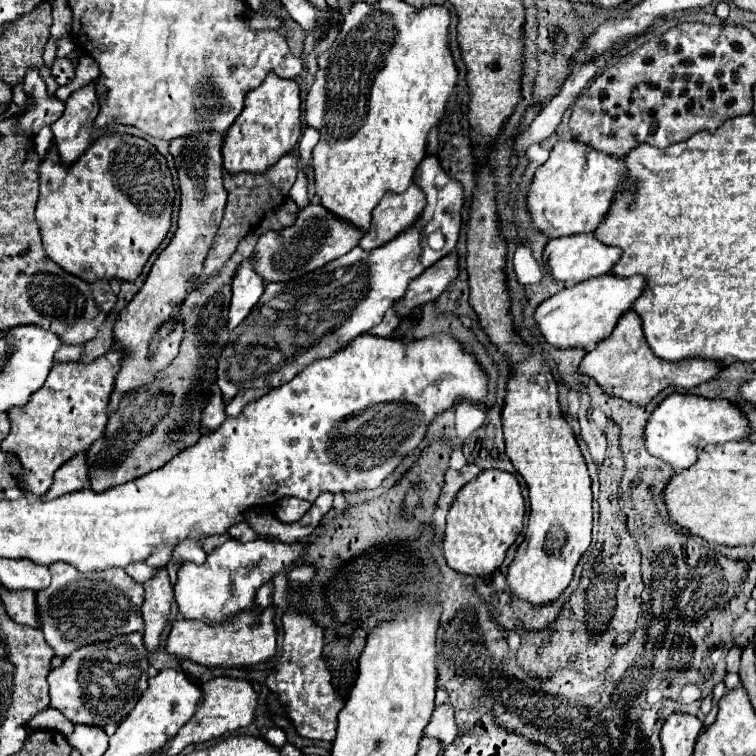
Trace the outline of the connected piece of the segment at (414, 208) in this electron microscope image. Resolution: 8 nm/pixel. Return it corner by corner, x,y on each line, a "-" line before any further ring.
410,184
408,190
402,194
386,192
384,200
372,212
370,230
360,240
360,246
364,250
374,250
386,244
388,240
398,236
398,232
412,226
424,210
424,206
424,192
416,184

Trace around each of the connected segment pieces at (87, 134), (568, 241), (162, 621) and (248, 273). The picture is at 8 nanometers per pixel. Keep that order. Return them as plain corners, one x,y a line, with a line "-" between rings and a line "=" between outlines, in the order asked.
94,82
82,86
80,90
72,92
70,98
64,102
66,110
60,116
58,122
52,124
52,132
54,132
54,144
60,152
60,158
64,164
72,164
88,146
92,140
92,132
94,132
94,116
98,116
98,94
94,88
=
576,234
576,236
566,236
566,238
552,238
546,244
544,254
548,256
552,278
558,282
564,282
566,286
572,286
576,282
584,282
584,280
608,274
612,264
620,258
622,252
618,248
598,242
592,234
=
160,572
152,580
144,582
144,590
146,590
146,600
142,604
142,618
146,622
144,646
148,650
148,658
152,658
158,652
160,636
168,624
170,606
174,598
168,572
=
248,258
238,266
238,272
232,280
232,302
230,302
230,316
228,316
228,328
236,328
254,308
254,304
260,300
264,292
264,280
254,270
256,260

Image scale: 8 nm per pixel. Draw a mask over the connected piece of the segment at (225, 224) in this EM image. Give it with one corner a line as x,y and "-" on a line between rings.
292,154
282,156
274,166
270,166
262,174
250,174
250,172
230,174
224,170
222,178
224,178
224,188
228,192
228,204
226,204
224,218
222,218
222,224
216,234
216,242
208,250
208,256
204,260
204,276
198,278
192,288
202,288
202,284
206,284
206,280
210,276
216,276
224,268
224,264
230,260
230,256
234,254
240,240
246,238
246,234
252,230
252,224
258,226
262,222
262,216
266,216
266,212
270,212
270,208
278,206
282,200
288,198
288,192
290,192
292,184
296,182
296,174
298,174
298,160

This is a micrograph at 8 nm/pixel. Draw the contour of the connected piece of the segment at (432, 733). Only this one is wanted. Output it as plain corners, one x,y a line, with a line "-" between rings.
444,702
440,708
434,710
434,716
424,730
424,736
438,740
442,750
446,750
458,736
458,730
456,730
452,716
454,716
454,708
448,702

